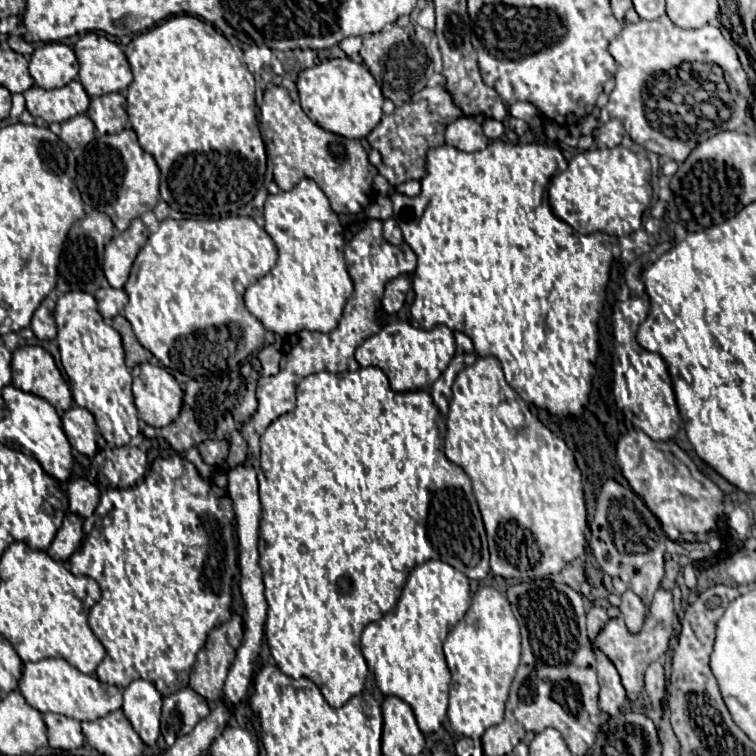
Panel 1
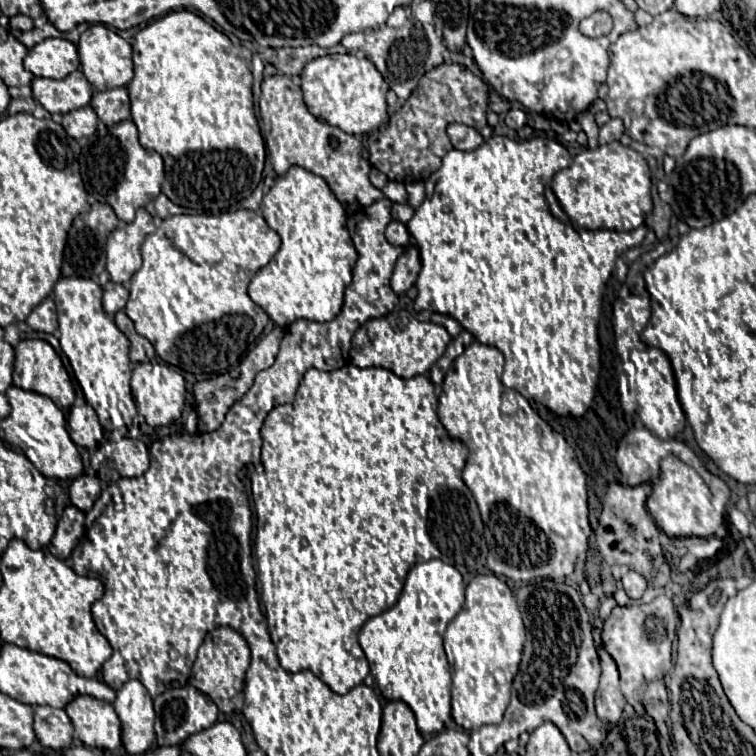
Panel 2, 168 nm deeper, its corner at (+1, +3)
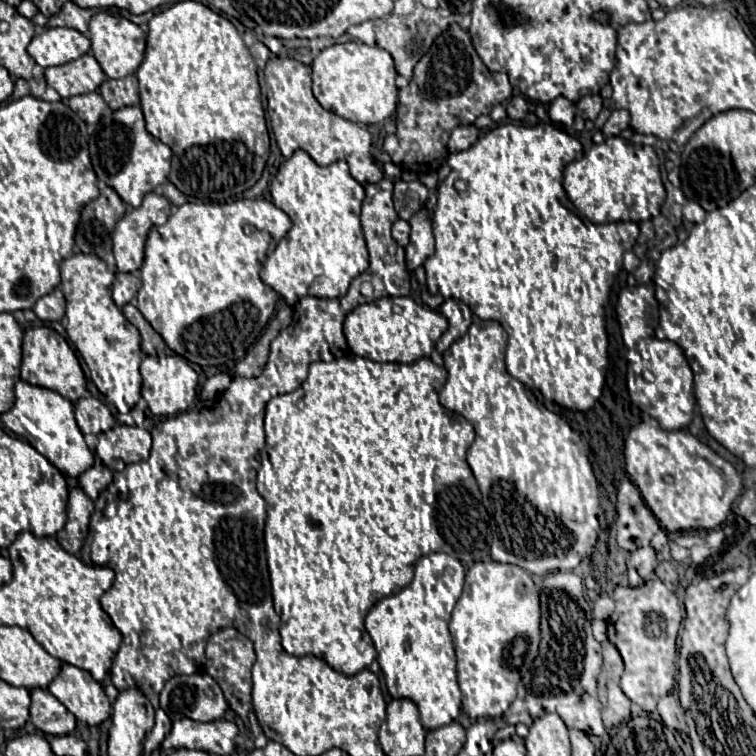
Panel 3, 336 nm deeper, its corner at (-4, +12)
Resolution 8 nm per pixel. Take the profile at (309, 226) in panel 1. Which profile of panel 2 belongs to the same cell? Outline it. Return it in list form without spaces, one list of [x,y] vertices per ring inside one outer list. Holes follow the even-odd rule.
[[[293,165],[285,175],[281,175],[275,181],[275,185],[263,197],[261,211],[263,211],[267,225],[279,233],[281,249],[263,269],[259,269],[253,275],[249,283],[249,297],[257,305],[261,305],[279,327],[287,327],[297,319],[309,319],[309,321],[319,321],[319,323],[331,321],[343,307],[343,291],[351,283],[353,265],[357,261],[357,251],[345,227],[347,223],[345,207],[333,195],[333,191],[329,189],[323,177],[309,173],[307,169],[299,165]]]

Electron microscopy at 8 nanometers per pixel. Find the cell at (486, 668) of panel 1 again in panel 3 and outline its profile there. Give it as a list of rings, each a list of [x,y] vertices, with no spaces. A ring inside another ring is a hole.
[[[476,562],[466,572],[464,592],[454,606],[449,630],[460,668],[462,710],[472,720],[500,718],[516,698],[522,668],[536,658],[540,642],[540,600],[536,584],[518,566]]]

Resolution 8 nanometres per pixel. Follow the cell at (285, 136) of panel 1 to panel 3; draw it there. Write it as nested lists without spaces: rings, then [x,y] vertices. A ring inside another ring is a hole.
[[[274,58],[268,60],[264,74],[269,86],[268,92],[265,93],[268,109],[265,110],[265,116],[270,122],[284,158],[290,158],[296,150],[304,150],[312,156],[312,160],[318,166],[328,166],[336,160],[344,160],[350,168],[350,176],[360,184],[376,184],[384,178],[380,166],[374,162],[370,154],[372,148],[370,132],[356,122],[350,122],[334,112],[324,110],[318,104],[310,90],[312,84],[310,72],[302,62],[292,58]]]

